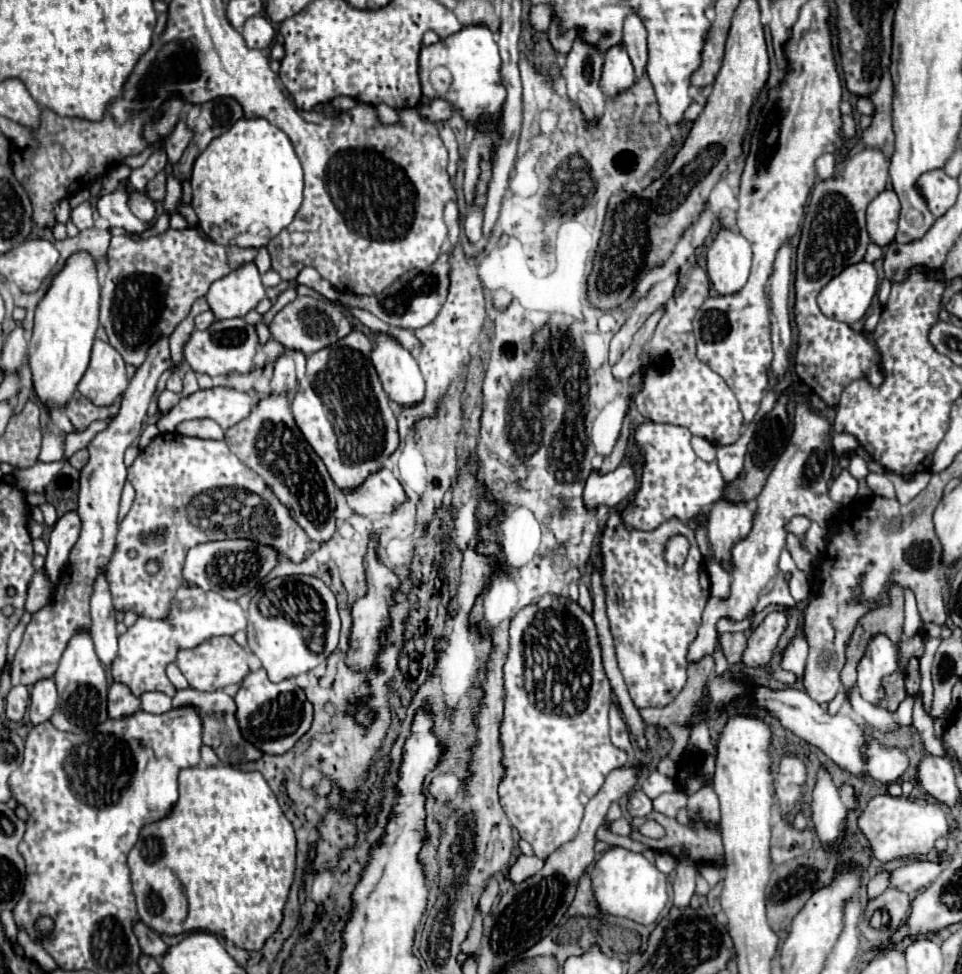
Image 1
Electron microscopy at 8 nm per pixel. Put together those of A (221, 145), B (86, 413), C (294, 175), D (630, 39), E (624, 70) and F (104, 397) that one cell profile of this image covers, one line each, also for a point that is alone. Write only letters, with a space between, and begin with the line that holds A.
A C
B
D
E
F

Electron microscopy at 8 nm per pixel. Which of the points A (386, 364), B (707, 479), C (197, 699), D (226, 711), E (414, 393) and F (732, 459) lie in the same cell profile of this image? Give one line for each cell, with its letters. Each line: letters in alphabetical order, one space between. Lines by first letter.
A E
B
C D
F

